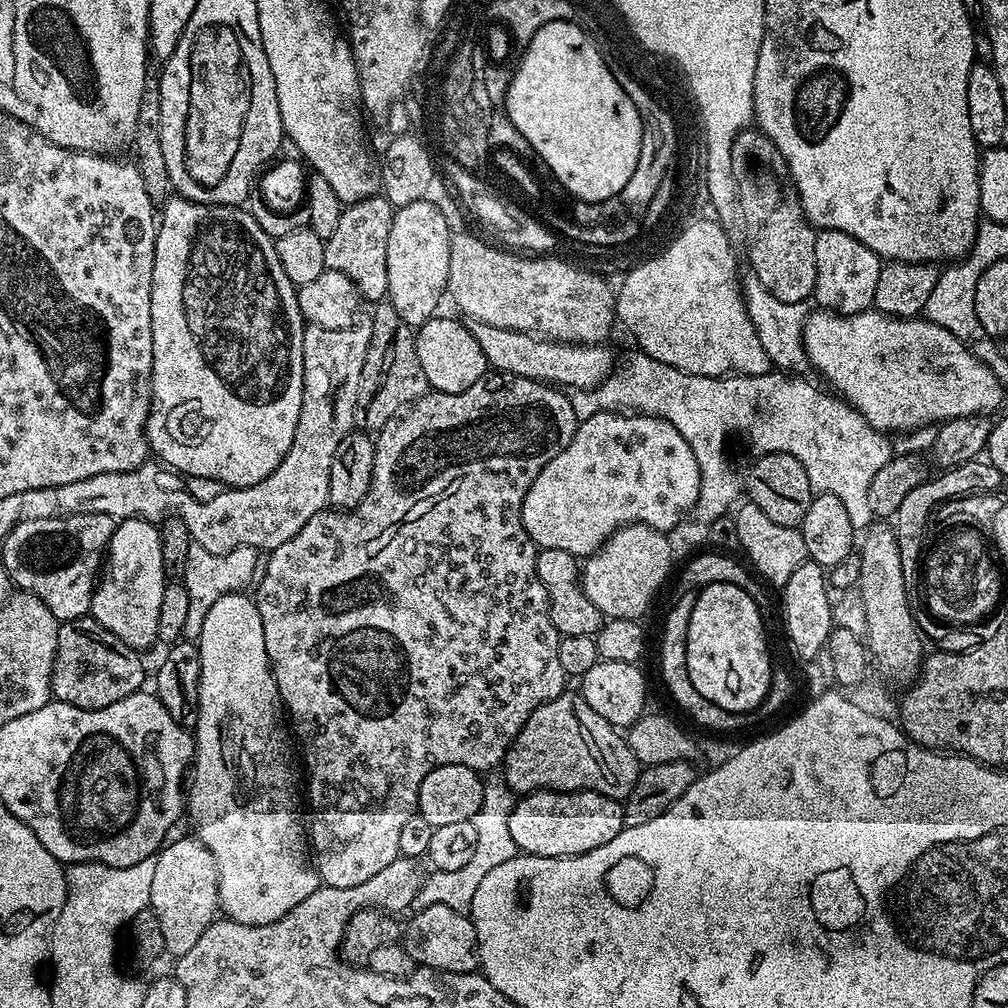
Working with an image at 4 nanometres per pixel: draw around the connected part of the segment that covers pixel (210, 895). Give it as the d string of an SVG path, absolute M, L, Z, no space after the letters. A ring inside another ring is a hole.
M174 840L165 843L156 856L154 882L150 885L150 907L161 930L163 947L179 954L190 950L190 946L202 938L217 915L218 870L214 854L210 854L199 840Z

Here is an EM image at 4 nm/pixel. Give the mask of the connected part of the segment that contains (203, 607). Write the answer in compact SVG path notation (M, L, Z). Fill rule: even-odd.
M197 544L190 546L190 554L186 558L186 570L182 577L186 594L190 594L190 611L186 613L184 627L184 636L189 641L199 641L202 622L206 622L206 614L210 614L210 606L214 606L218 598L231 592L244 592L247 584L251 585L257 579L261 560L261 553L250 546L238 546L226 554L210 554L210 550L204 550L202 546Z

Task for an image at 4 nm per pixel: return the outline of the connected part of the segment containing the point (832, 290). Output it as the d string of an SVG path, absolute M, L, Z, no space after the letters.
M826 228L816 232L811 261L816 267L811 295L821 304L821 309L832 314L852 316L855 312L867 312L873 307L872 299L882 261L865 244L845 232Z

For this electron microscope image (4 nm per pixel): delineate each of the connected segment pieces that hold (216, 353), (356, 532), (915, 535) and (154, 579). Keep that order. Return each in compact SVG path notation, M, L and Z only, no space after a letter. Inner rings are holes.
M173 195L162 205L164 220L159 221L156 229L156 249L152 267L152 297L150 298L150 318L152 319L152 341L154 358L152 359L152 406L144 434L148 438L151 455L161 465L169 469L177 468L185 477L197 476L219 480L228 488L245 488L262 482L286 458L298 430L298 418L302 414L302 394L304 393L304 355L302 338L306 321L300 315L297 289L291 280L281 279L281 294L268 273L268 264L264 256L275 257L276 246L273 237L256 223L251 211L231 204L196 204L182 196Z
M492 370L492 371L489 371L489 372L488 372L488 373L487 373L487 374L485 374L485 375L482 375L482 376L480 376L480 377L478 377L478 379L476 379L476 380L475 380L475 382L474 382L474 383L472 383L472 384L471 384L471 385L470 385L470 386L466 386L466 390L462 390L462 391L461 391L461 392L459 392L459 393L458 393L458 394L446 394L446 393L445 393L445 392L438 392L438 391L435 391L435 390L429 390L429 391L427 391L427 392L425 392L425 393L424 393L424 395L423 395L423 396L421 396L421 397L420 397L420 399L418 399L418 400L415 400L415 402L414 402L414 403L413 403L413 404L412 404L412 405L411 405L411 406L410 406L410 407L409 407L409 408L408 408L408 409L407 409L407 411L405 411L405 412L404 412L404 413L403 413L403 415L401 415L401 416L400 416L400 417L399 417L399 418L396 418L396 419L393 419L393 420L392 420L392 421L391 421L391 422L389 422L389 423L387 423L387 424L385 424L385 425L384 425L384 427L383 427L383 428L381 428L381 429L379 429L379 432L378 432L378 439L377 439L377 440L376 440L376 453L375 453L375 454L374 454L374 470L373 470L373 471L372 471L372 481L371 481L371 482L370 482L370 490L369 490L369 491L368 491L368 493L367 493L367 494L366 494L366 498L365 498L365 499L364 499L364 500L363 500L363 501L362 501L362 502L361 502L361 503L360 503L360 504L359 504L359 505L357 505L357 507L356 507L356 508L353 508L353 509L351 509L351 510L325 510L325 511L323 511L323 512L319 512L319 513L318 513L318 514L314 514L314 518L310 518L310 522L306 522L306 526L302 526L302 530L298 530L298 534L294 534L294 538L290 538L290 542L282 542L282 546L278 546L278 547L277 547L277 548L273 548L273 549L271 549L271 551L269 551L269 552L268 552L268 553L267 553L267 556L266 556L266 559L265 559L265 560L264 560L264 561L263 561L263 564L262 564L262 571L261 571L261 572L260 572L260 573L259 573L259 576L258 576L258 583L257 583L257 584L256 584L256 585L255 585L255 588L256 588L256 587L257 587L257 588L256 588L256 592L255 592L255 591L254 591L254 599L255 599L255 601L256 601L256 605L257 605L257 606L258 606L258 614L259 614L259 615L260 615L260 617L261 617L261 618L262 618L262 634L266 634L266 654L267 654L267 655L268 655L268 661L270 661L270 662L271 662L271 664L272 664L272 673L273 673L273 674L274 674L274 678L275 678L275 679L276 679L276 685L277 685L277 686L278 686L278 690L279 690L279 691L280 691L280 702L281 702L281 705L283 705L283 707L284 707L284 708L285 708L285 709L286 709L286 716L287 716L287 719L288 719L288 720L289 720L289 721L290 721L290 728L291 728L291 731L292 731L292 732L293 732L293 733L294 733L294 736L295 736L295 732L294 732L294 731L296 731L296 736L297 736L297 738L298 738L298 739L300 739L300 744L301 744L301 746L302 746L302 747L304 747L304 764L305 764L305 766L306 766L306 767L308 767L308 788L307 788L307 784L306 784L306 804L307 804L307 807L308 807L308 804L309 804L309 806L310 806L310 807L312 807L312 828L311 828L311 824L310 824L310 852L311 852L311 855L312 855L312 856L313 856L313 857L314 857L314 863L315 863L315 866L316 866L316 873L317 873L317 874L319 874L319 876L320 876L320 882L321 882L321 885L324 885L324 886L327 886L327 887L329 887L329 888L349 888L349 887L350 887L350 886L362 886L362 882L367 882L367 881L368 881L368 879L369 879L369 878L374 878L374 874L378 874L378 873L379 873L379 872L381 872L381 871L382 871L382 870L386 870L386 866L390 866L390 862L394 862L394 861L395 861L395 860L397 860L397 859L398 859L398 857L399 857L399 856L400 856L400 851L399 851L399 850L398 850L398 830L402 830L402 825L403 825L403 824L404 824L404 823L405 823L405 822L407 822L407 821L408 821L408 820L409 820L409 819L410 819L410 818L411 818L411 817L412 817L412 816L415 816L415 815L417 815L417 812L418 812L418 809L417 809L417 806L416 806L416 795L417 795L417 794L418 794L418 790L419 790L419 789L420 789L420 783L421 783L421 782L422 782L422 778L423 778L423 777L424 777L424 776L425 776L425 774L426 774L426 773L428 773L428 772L429 772L429 770L430 770L430 769L432 769L432 768L437 768L437 767L438 767L438 766L439 766L439 765L440 765L440 764L461 764L461 765L462 765L462 766L466 766L466 767L467 767L467 768L472 768L472 769L474 769L474 771L475 771L475 772L478 772L478 773L481 773L481 774L484 774L484 773L487 773L487 772L486 772L486 770L487 770L487 768L492 768L492 767L494 767L494 766L495 766L495 764L496 764L496 767L497 767L497 765L499 765L499 764L500 764L500 763L501 763L501 760L502 760L502 753L503 753L503 752L504 752L504 751L505 751L505 749L507 749L507 748L508 748L508 747L509 747L509 744L510 744L510 741L511 741L511 740L512 740L512 739L513 739L513 737L515 737L515 735L516 735L516 733L517 733L517 732L519 732L519 731L520 731L520 727L522 727L522 726L523 726L523 725L524 725L524 723L525 723L525 722L526 722L526 718L527 718L527 717L528 717L528 715L530 715L530 714L531 714L531 713L532 713L532 710L533 710L533 708L535 708L535 707L536 707L536 705L538 705L538 704L543 704L543 703L544 703L544 701L545 701L545 700L551 700L551 699L553 699L553 698L555 698L555 697L557 697L557 696L559 696L559 695L560 695L560 693L561 693L561 692L563 692L563 691L565 691L565 688L566 688L566 684L564 684L564 683L566 683L566 677L565 677L565 674L564 674L564 671L562 671L562 670L561 670L561 669L560 669L560 663L559 663L559 662L558 662L558 646L559 646L559 645L560 645L560 637L561 637L561 635L560 635L560 633L559 633L559 632L557 632L557 630L556 630L556 627L554 627L554 625L553 625L553 624L552 624L552 619L551 619L551 618L550 618L550 614L549 614L549 613L548 613L548 592L547 592L547 591L546 591L546 590L545 590L545 589L544 589L544 587L543 587L543 586L542 586L542 582L541 582L541 581L540 581L540 580L539 580L539 579L538 579L538 578L537 578L537 577L536 577L536 553L537 553L537 549L536 549L536 548L535 548L535 547L533 547L533 545L532 545L532 544L531 544L531 543L530 543L530 541L529 541L529 538L528 538L528 533L527 533L527 532L525 532L525 531L524 531L524 521L523 521L523 520L521 520L521 518L520 518L520 505L521 505L521 504L523 504L523 502L524 502L524 493L525 493L525 491L526 491L526 485L527 485L527 484L528 484L528 483L529 483L529 480L530 480L530 476L529 476L529 472L528 472L528 456L536 456L536 455L538 455L538 454L539 454L539 452L540 452L540 451L542 451L542 450L543 450L543 448L544 448L544 439L546 439L546 438L547 438L547 436L548 436L548 431L550 431L550 432L552 432L552 431L553 431L553 428L554 428L554 425L553 425L553 420L552 420L552 415L551 415L551 413L549 413L549 412L548 412L548 410L547 410L547 408L546 408L546 406L545 406L545 405L544 405L544 401L545 401L545 391L546 391L546 388L545 388L545 385L544 385L544 384L543 384L543 383L541 383L541 381L539 381L539 380L531 380L531 378L528 378L528 377L526 377L526 376L516 376L516 375L515 375L515 374L513 374L513 372L497 372L497 371L495 371L495 370Z
M977 458L968 460L966 463L956 465L952 468L945 469L940 476L932 480L922 480L914 490L906 494L899 503L899 508L894 513L894 531L896 533L896 545L898 546L899 557L902 563L903 582L906 586L908 607L912 612L912 617L918 628L928 637L931 636L934 640L942 640L945 638L946 631L943 625L936 621L931 613L925 608L923 599L920 600L918 592L922 588L921 578L922 559L926 550L924 542L926 540L926 530L928 528L928 520L931 521L933 512L945 502L957 499L974 493L985 493L995 491L1000 482L1003 483L1004 477L1000 471L991 464L991 461ZM920 583L920 584L919 584ZM944 630L944 631L942 631Z
M150 520L119 521L106 549L106 563L92 593L91 616L123 644L145 650L158 640L158 610L166 583L160 528Z

